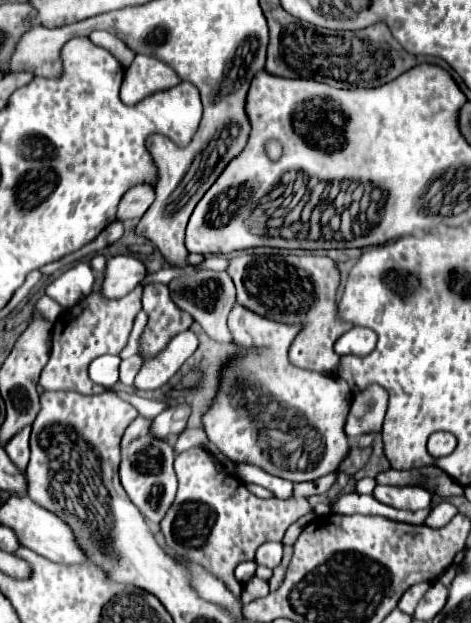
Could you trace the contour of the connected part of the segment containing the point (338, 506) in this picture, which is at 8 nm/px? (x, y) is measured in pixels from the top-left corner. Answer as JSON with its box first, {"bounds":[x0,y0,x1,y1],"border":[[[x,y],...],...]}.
{"bounds":[330,492,430,523],"border":[[[356,492],[342,495],[330,507],[334,513],[342,513],[342,515],[354,515],[354,513],[380,515],[392,521],[402,521],[402,523],[424,523],[430,513],[430,507],[422,511],[398,511],[394,507],[382,505],[372,495],[361,495]]]}

